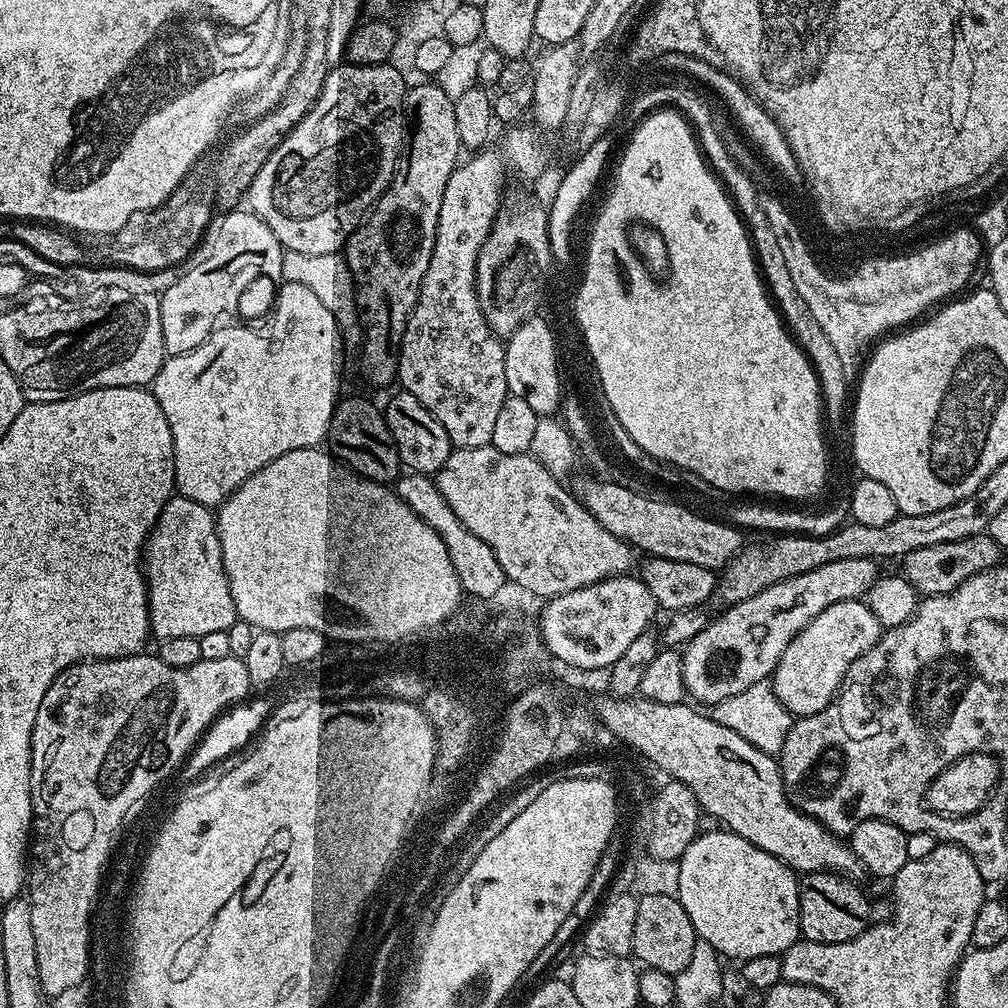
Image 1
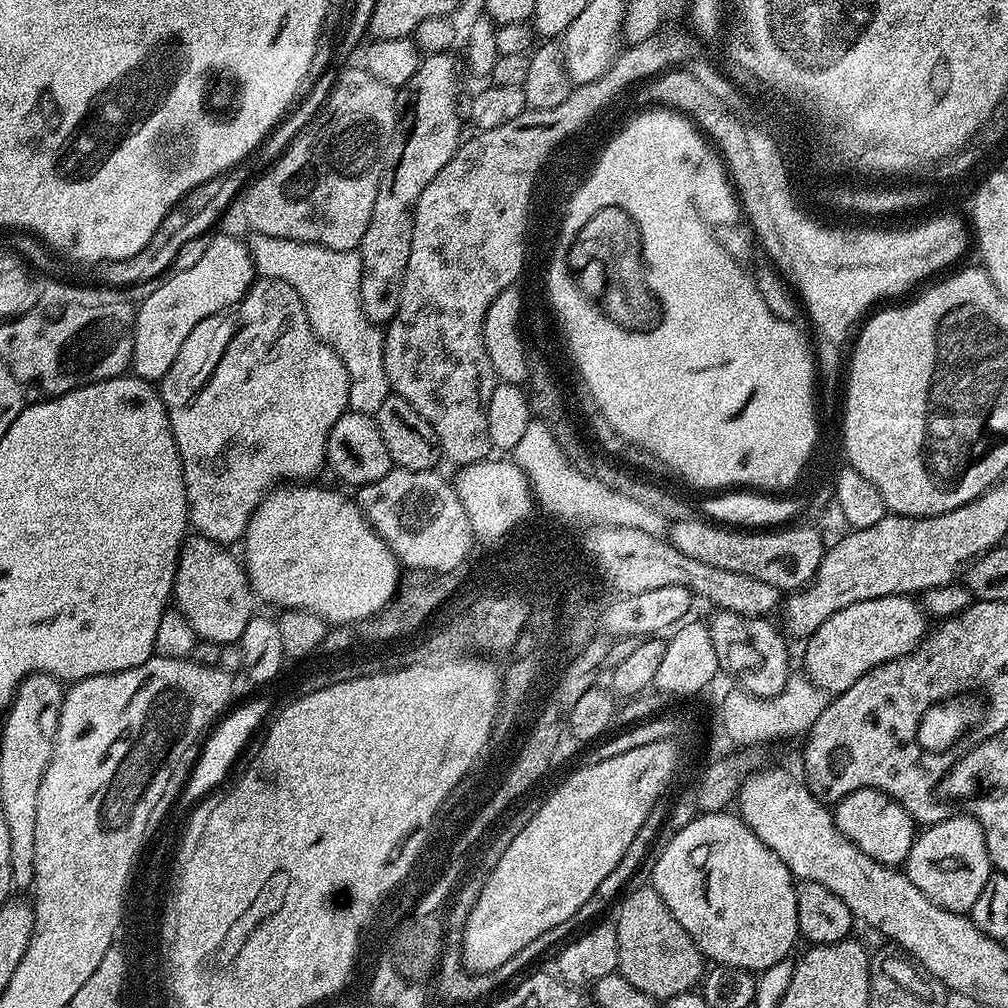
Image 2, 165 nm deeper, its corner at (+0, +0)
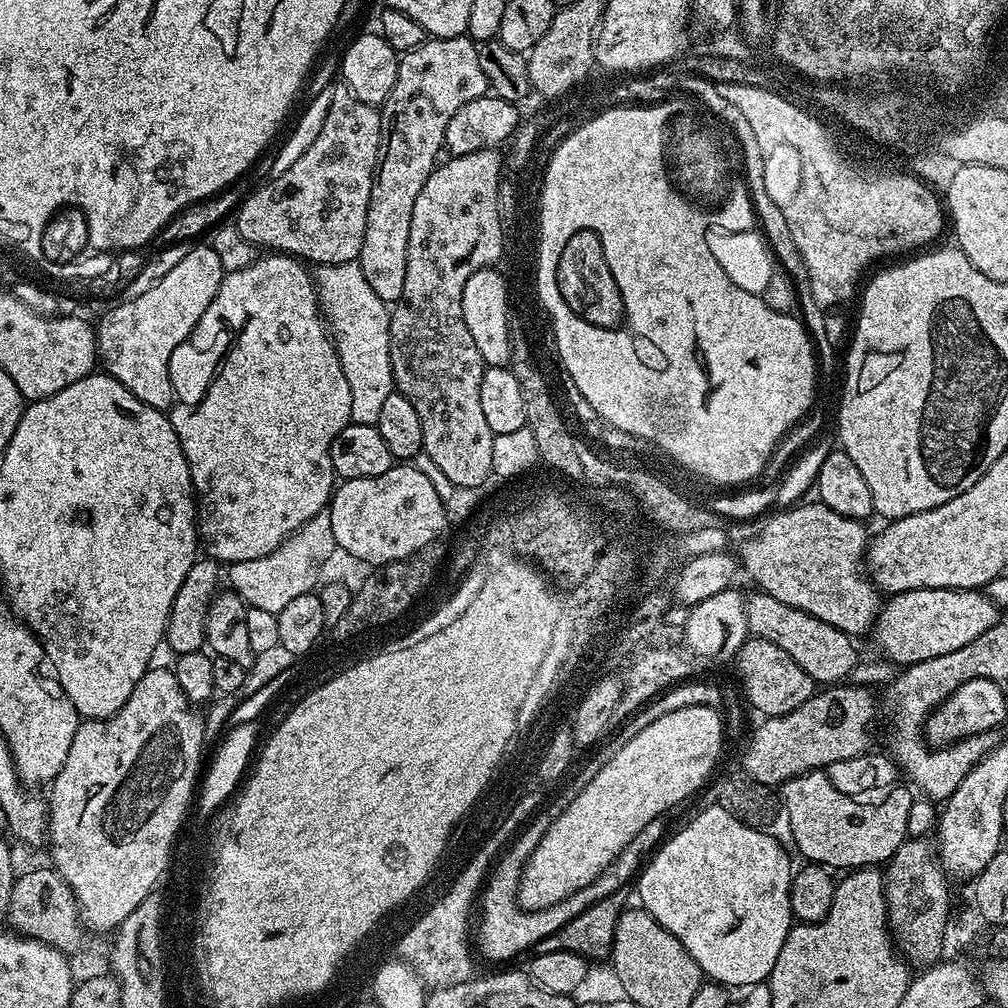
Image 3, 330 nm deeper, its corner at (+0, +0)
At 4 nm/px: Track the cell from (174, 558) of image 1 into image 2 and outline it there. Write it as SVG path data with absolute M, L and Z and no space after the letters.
M192 534L185 539L180 547L180 557L176 567L176 577L172 583L172 600L174 607L194 626L197 637L209 640L218 645L234 644L242 638L242 630L246 630L246 622L254 615L252 600L254 593L248 581L248 573L244 571L241 561L231 556L229 549L223 544L199 534Z

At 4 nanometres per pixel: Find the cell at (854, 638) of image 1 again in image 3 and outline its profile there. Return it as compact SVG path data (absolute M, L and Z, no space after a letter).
M919 588L889 595L883 601L880 613L876 615L870 636L876 639L877 646L884 651L881 653L887 659L893 660L897 666L907 666L926 662L926 658L938 658L938 654L950 654L950 650L962 650L962 646L986 634L986 630L990 630L990 626L994 626L997 619L996 604L983 591L971 588Z

